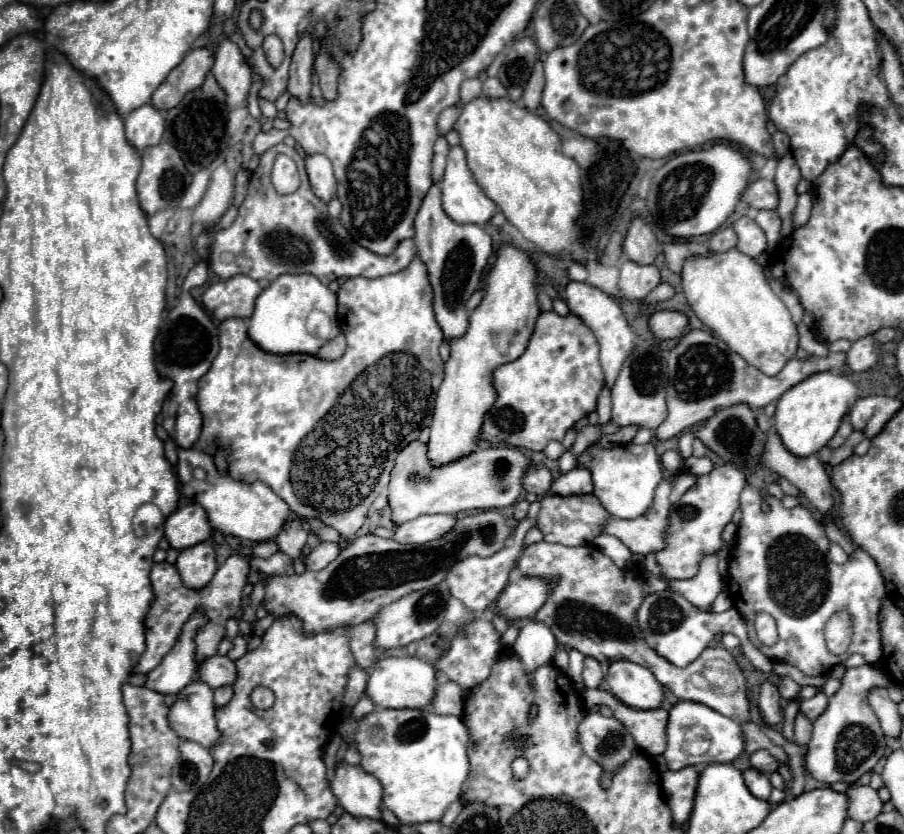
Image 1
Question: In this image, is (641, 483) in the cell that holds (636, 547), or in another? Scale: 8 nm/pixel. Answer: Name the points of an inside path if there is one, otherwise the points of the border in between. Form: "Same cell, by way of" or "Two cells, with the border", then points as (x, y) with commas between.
Two cells, with the border (611, 517), (631, 520), (638, 518), (638, 516), (647, 515), (648, 510), (650, 510), (654, 503), (656, 488), (666, 476)

